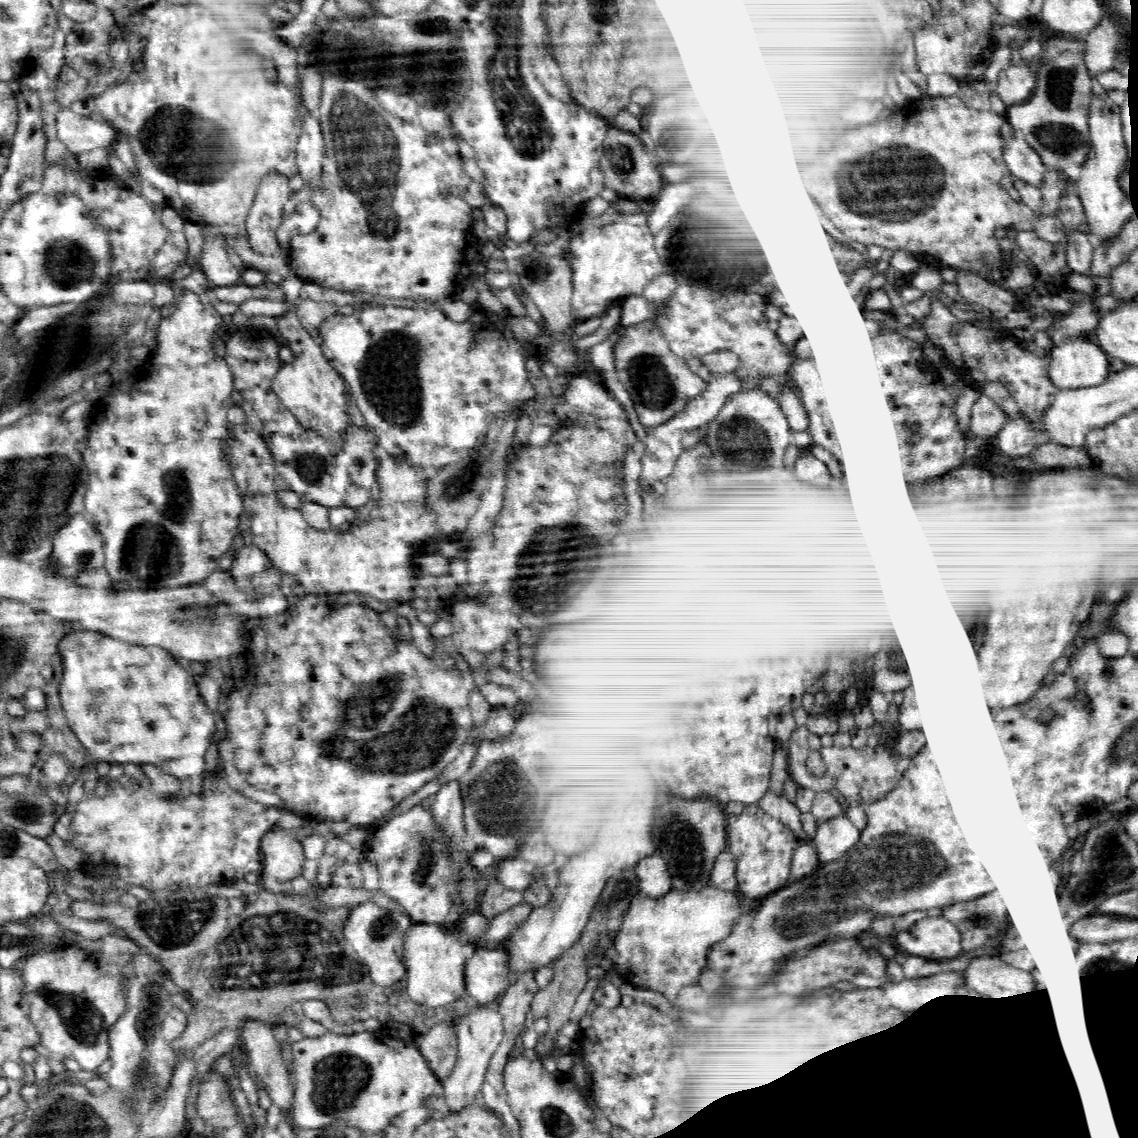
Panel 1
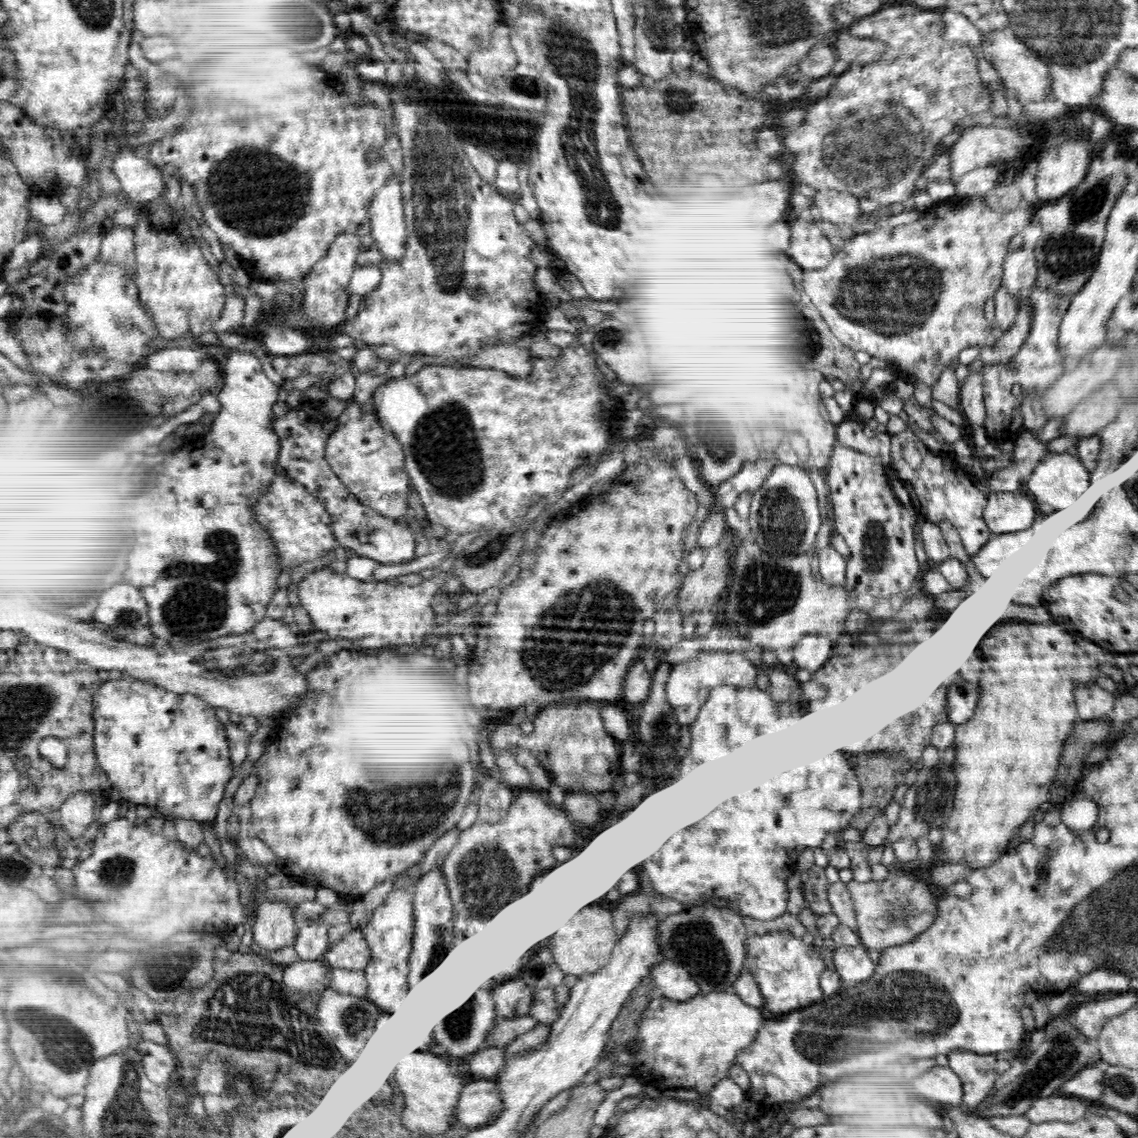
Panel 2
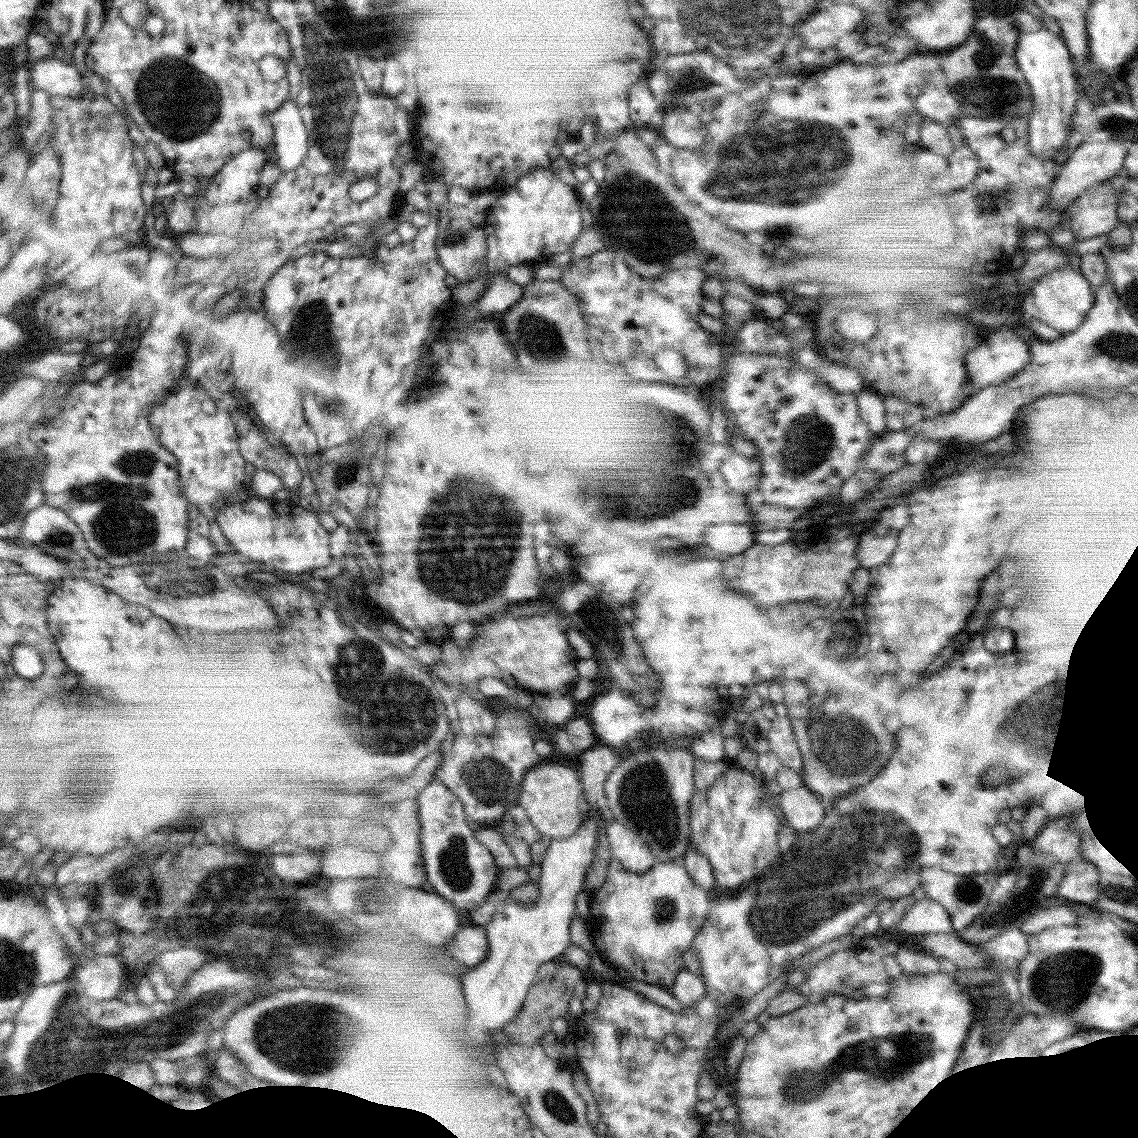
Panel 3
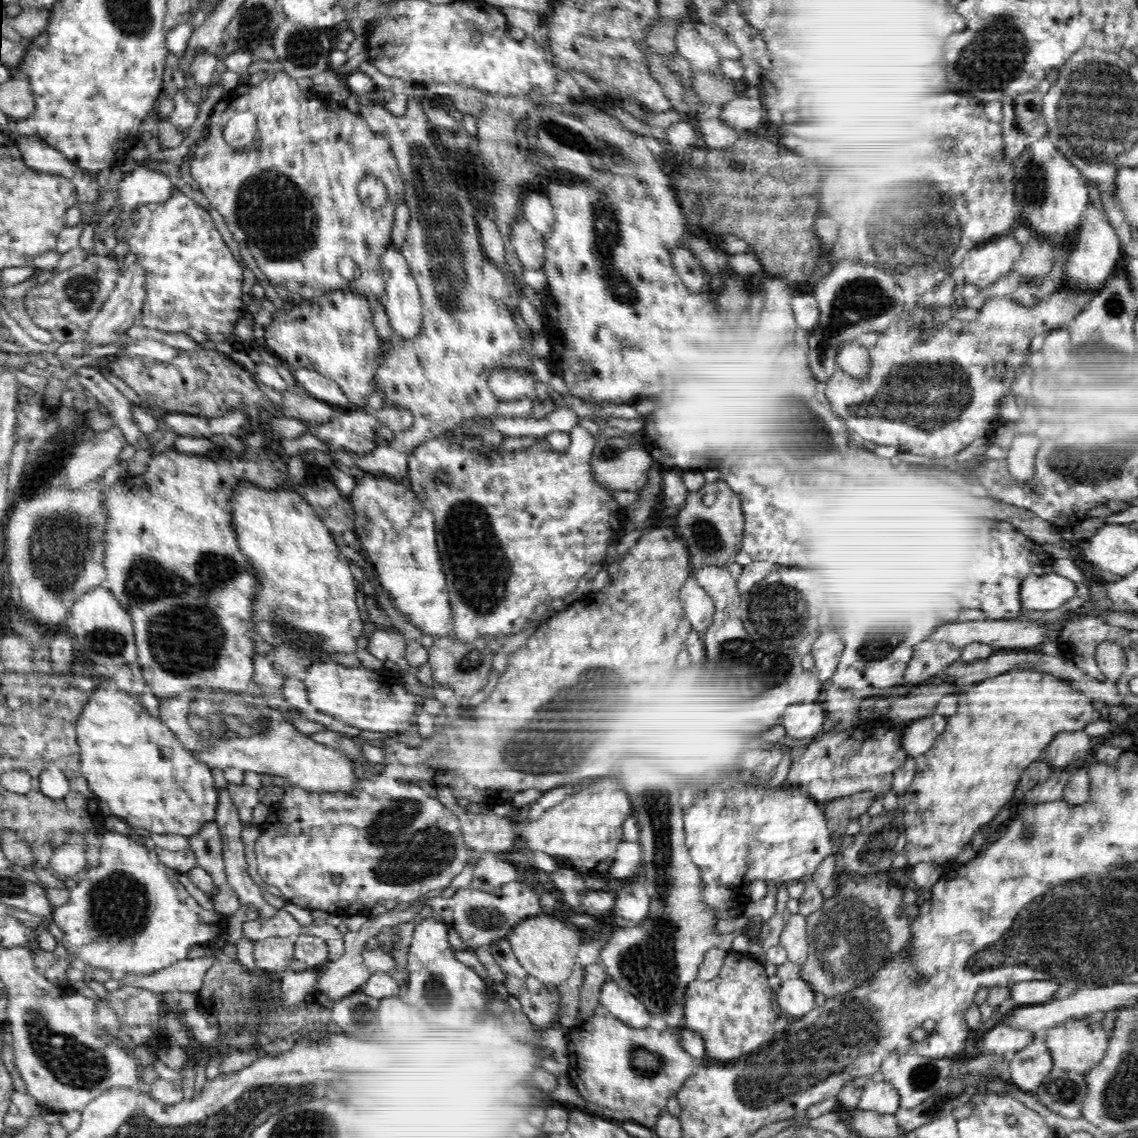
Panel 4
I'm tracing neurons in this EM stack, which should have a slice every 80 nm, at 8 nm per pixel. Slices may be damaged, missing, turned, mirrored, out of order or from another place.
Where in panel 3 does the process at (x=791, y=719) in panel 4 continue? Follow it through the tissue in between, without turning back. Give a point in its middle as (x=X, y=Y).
(x=730, y=538)

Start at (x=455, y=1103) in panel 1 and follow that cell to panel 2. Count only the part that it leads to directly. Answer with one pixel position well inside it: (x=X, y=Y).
(x=532, y=1080)

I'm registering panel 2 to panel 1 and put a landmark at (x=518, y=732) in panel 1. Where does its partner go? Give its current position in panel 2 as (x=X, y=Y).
(x=511, y=801)

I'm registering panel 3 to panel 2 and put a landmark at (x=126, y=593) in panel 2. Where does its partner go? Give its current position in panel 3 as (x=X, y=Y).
(x=57, y=509)

